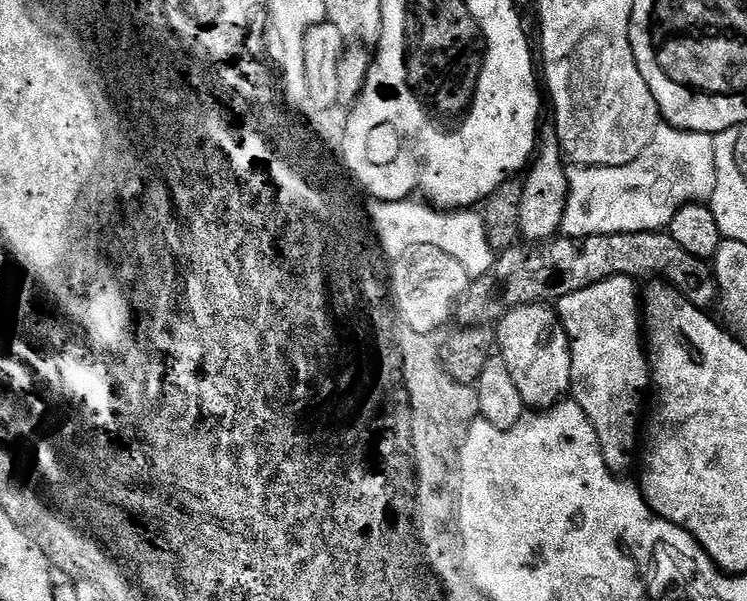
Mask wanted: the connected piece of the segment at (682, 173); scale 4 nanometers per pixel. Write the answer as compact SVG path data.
M661 123L650 146L634 162L617 168L580 168L580 236L609 236L627 232L659 232L687 204L711 201L716 181L714 142L707 132L684 132Z

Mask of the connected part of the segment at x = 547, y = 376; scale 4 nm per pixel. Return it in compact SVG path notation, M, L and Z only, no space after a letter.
M527 304L507 312L495 325L495 347L499 359L510 370L518 394L528 410L547 410L561 403L572 387L570 338L559 315L548 304Z

